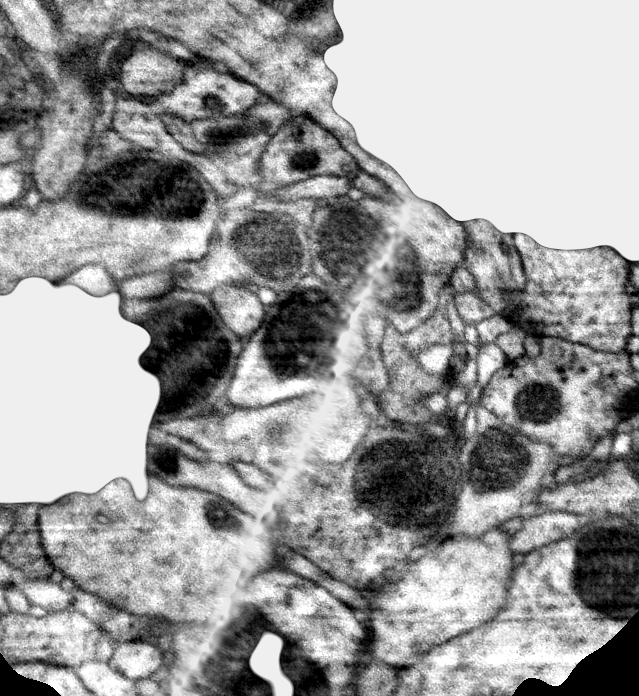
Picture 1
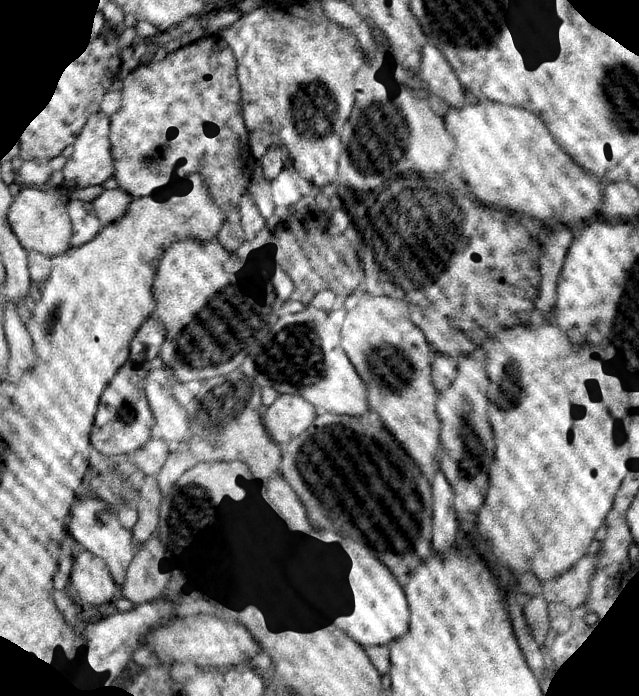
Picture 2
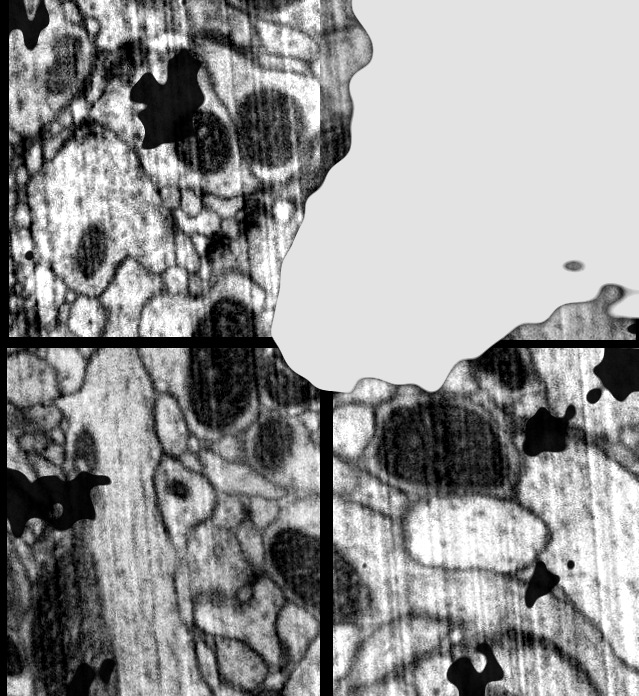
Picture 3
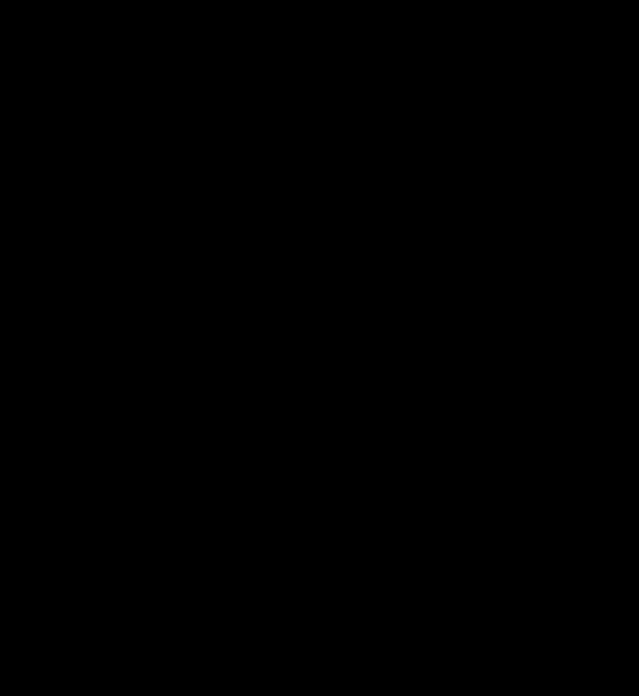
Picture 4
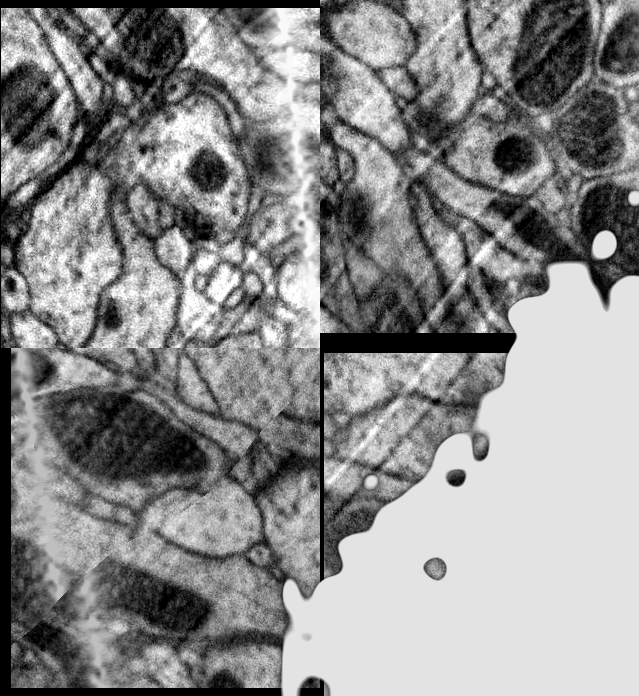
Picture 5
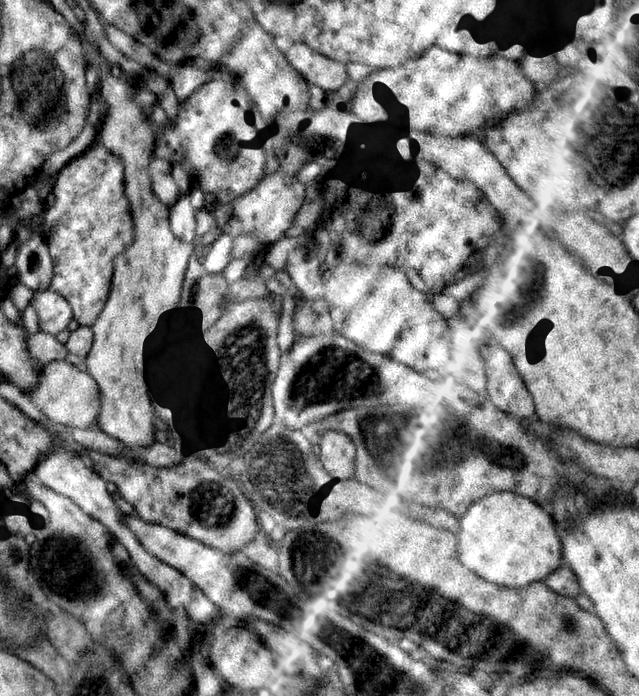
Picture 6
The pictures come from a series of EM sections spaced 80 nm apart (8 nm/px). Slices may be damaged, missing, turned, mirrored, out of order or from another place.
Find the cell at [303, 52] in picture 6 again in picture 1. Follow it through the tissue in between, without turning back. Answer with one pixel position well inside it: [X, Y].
[550, 526]

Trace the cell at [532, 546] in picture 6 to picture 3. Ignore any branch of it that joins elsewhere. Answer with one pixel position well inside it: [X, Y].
[471, 532]

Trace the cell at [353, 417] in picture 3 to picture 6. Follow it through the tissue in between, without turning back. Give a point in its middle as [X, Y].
[337, 452]

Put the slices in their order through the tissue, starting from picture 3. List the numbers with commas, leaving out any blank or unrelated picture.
3, 2, 1, 5, 6

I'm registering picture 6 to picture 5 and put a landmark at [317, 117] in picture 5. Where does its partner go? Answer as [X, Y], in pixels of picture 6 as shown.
[331, 122]

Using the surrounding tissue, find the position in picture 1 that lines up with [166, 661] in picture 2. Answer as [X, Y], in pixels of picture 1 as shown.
[50, 117]

